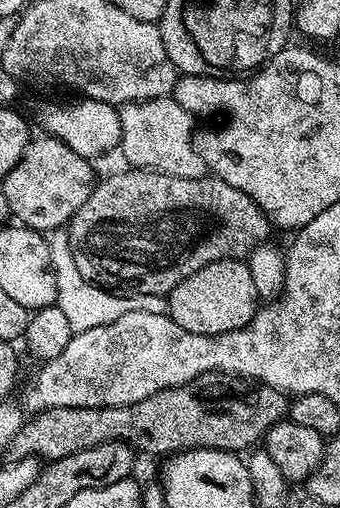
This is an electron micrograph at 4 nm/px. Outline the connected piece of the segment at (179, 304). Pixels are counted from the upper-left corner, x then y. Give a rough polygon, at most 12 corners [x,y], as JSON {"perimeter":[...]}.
{"perimeter":[[216,260],[169,294],[184,332],[243,330],[260,299],[245,261]]}

